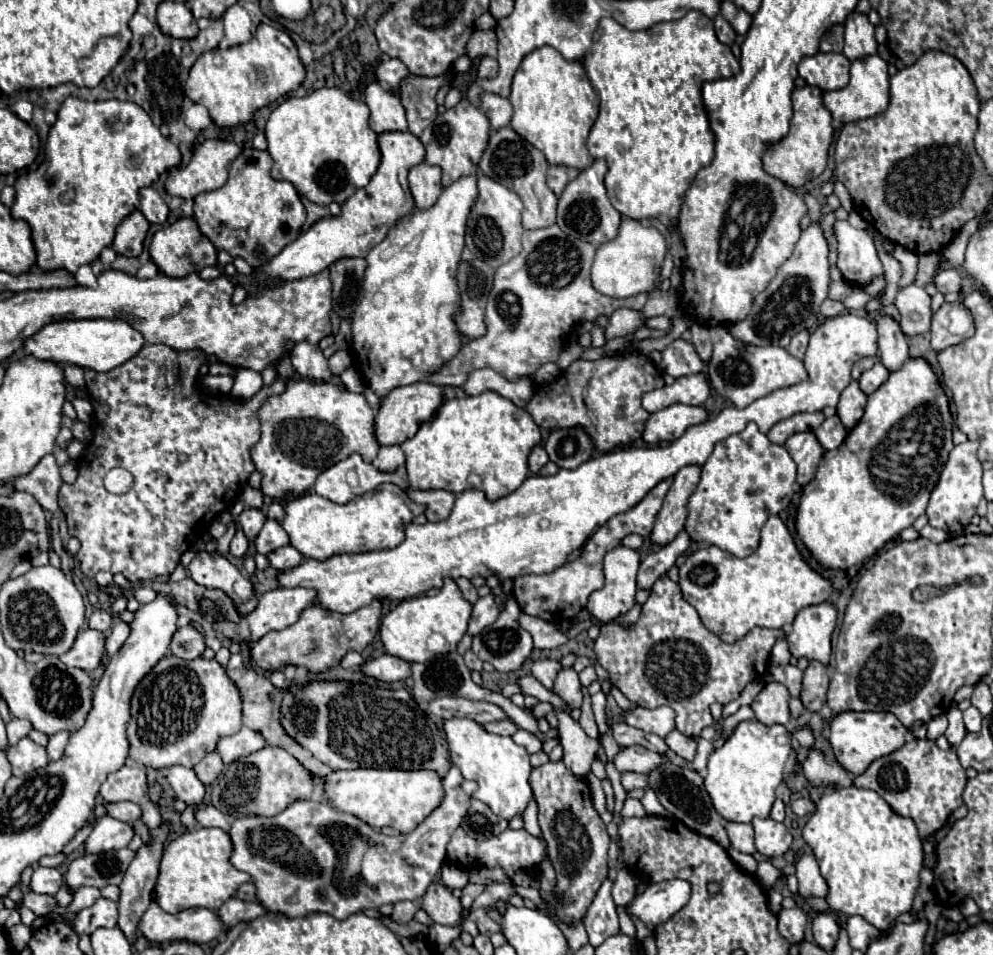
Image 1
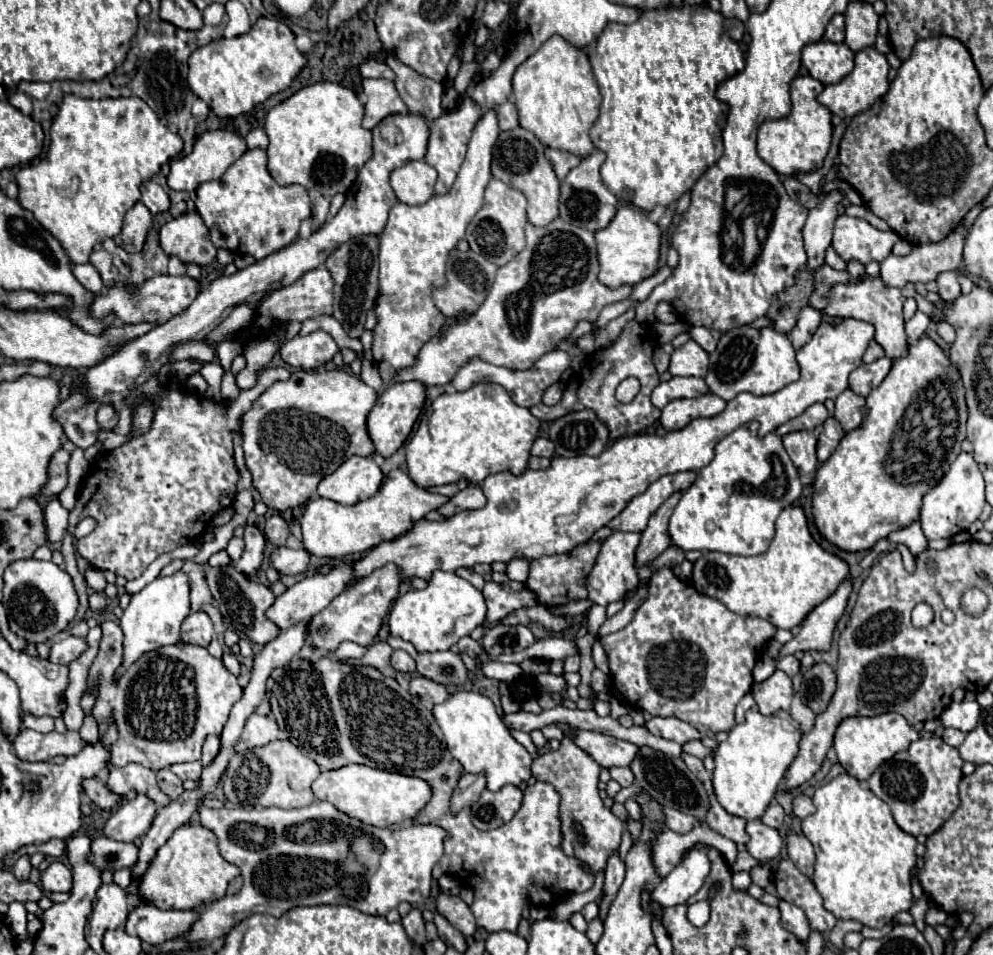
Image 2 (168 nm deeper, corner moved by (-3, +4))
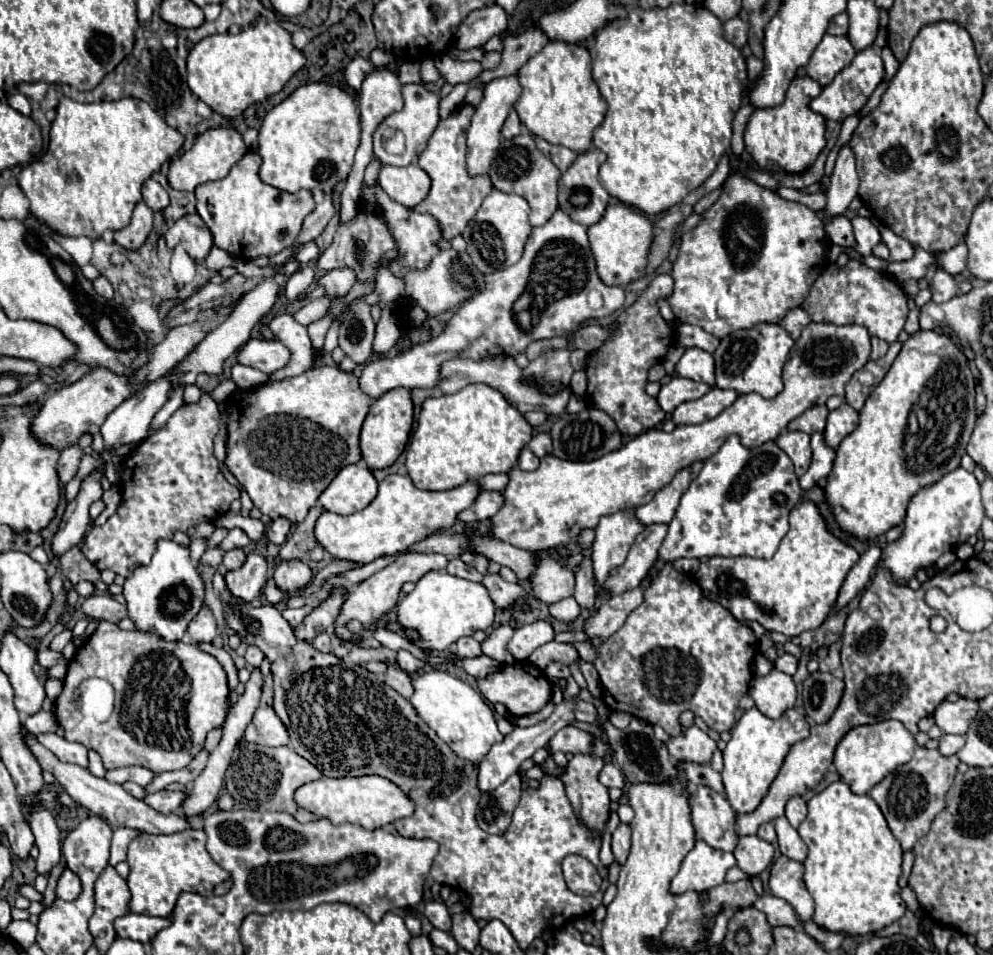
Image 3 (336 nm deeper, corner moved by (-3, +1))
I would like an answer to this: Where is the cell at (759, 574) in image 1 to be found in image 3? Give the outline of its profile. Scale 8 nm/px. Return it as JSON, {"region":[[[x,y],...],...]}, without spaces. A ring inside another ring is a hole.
{"region":[[[806,500],[790,512],[790,530],[770,560],[750,556],[712,556],[700,564],[696,580],[704,594],[728,608],[736,620],[752,620],[766,630],[792,638],[804,630],[818,628],[826,620],[846,574],[856,562],[858,552],[836,538],[826,528],[826,520],[818,506]]]}

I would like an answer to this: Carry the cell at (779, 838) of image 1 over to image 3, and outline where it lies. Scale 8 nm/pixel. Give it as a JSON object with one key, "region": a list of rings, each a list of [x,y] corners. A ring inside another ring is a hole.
{"region":[[[740,836],[734,848],[734,856],[736,866],[750,878],[754,878],[772,864],[774,846],[770,842],[760,840],[758,836]]]}

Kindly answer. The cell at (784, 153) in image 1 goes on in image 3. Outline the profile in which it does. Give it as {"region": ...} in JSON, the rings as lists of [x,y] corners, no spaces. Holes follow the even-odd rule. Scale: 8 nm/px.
{"region":[[[798,76],[790,82],[786,90],[786,100],[772,108],[758,108],[750,116],[746,130],[744,130],[744,144],[746,152],[752,156],[756,166],[768,172],[804,172],[814,164],[818,158],[818,152],[826,146],[826,126],[824,118],[810,110],[810,96],[808,94],[820,94],[822,86],[812,80],[810,76]]]}

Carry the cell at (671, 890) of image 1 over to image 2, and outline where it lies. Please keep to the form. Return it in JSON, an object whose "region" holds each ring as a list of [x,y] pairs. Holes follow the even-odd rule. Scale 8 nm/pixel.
{"region":[[[690,849],[688,855],[664,877],[652,891],[652,899],[662,907],[686,903],[704,883],[710,873],[710,861],[704,849]]]}

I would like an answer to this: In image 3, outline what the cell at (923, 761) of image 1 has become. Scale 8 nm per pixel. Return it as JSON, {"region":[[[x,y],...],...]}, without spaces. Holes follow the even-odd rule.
{"region":[[[916,748],[914,758],[908,764],[896,768],[890,776],[886,776],[870,790],[870,798],[880,806],[892,834],[896,836],[904,852],[908,852],[930,830],[934,816],[944,808],[944,796],[956,776],[958,764],[958,756],[946,758],[938,750]]]}

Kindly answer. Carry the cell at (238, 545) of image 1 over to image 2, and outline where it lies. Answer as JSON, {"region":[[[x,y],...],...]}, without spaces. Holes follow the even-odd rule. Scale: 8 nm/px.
{"region":[[[232,537],[230,543],[228,543],[228,547],[226,547],[226,551],[228,551],[232,563],[238,563],[238,559],[242,557],[242,551],[244,551],[244,541],[238,539],[238,537]]]}

